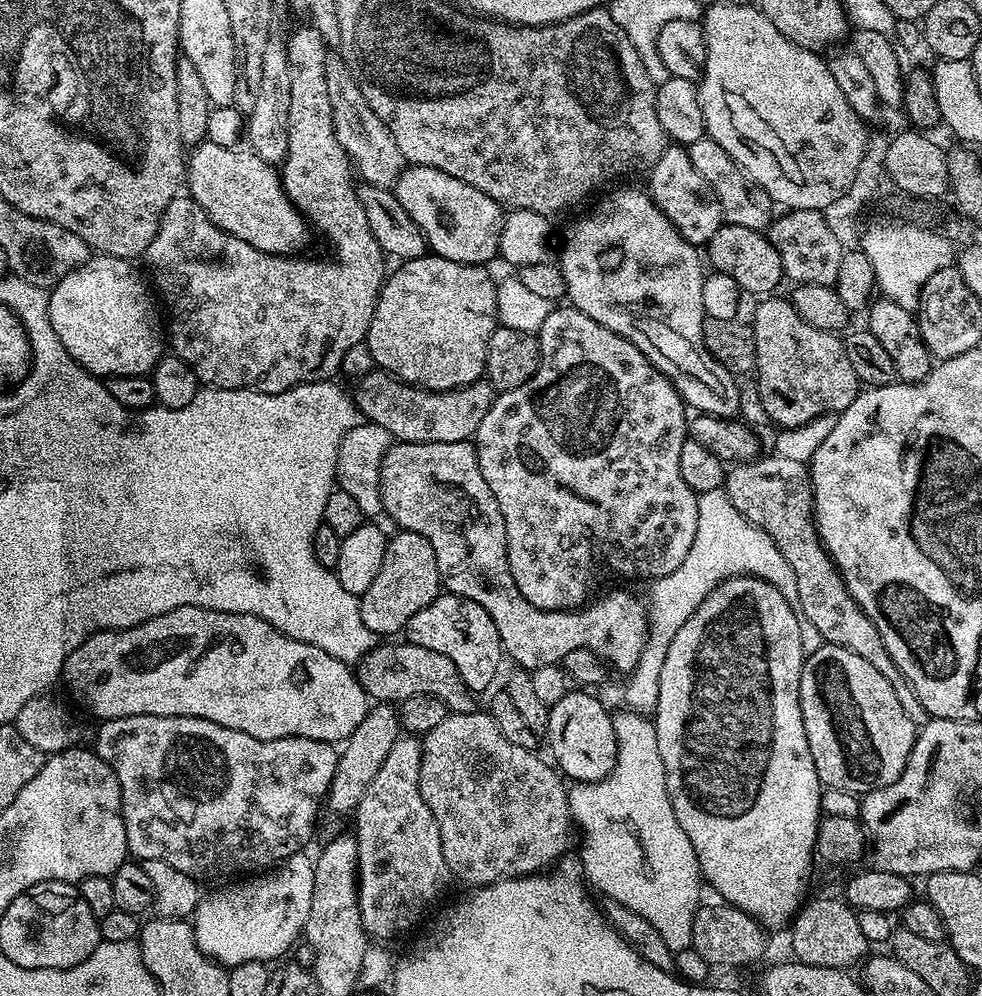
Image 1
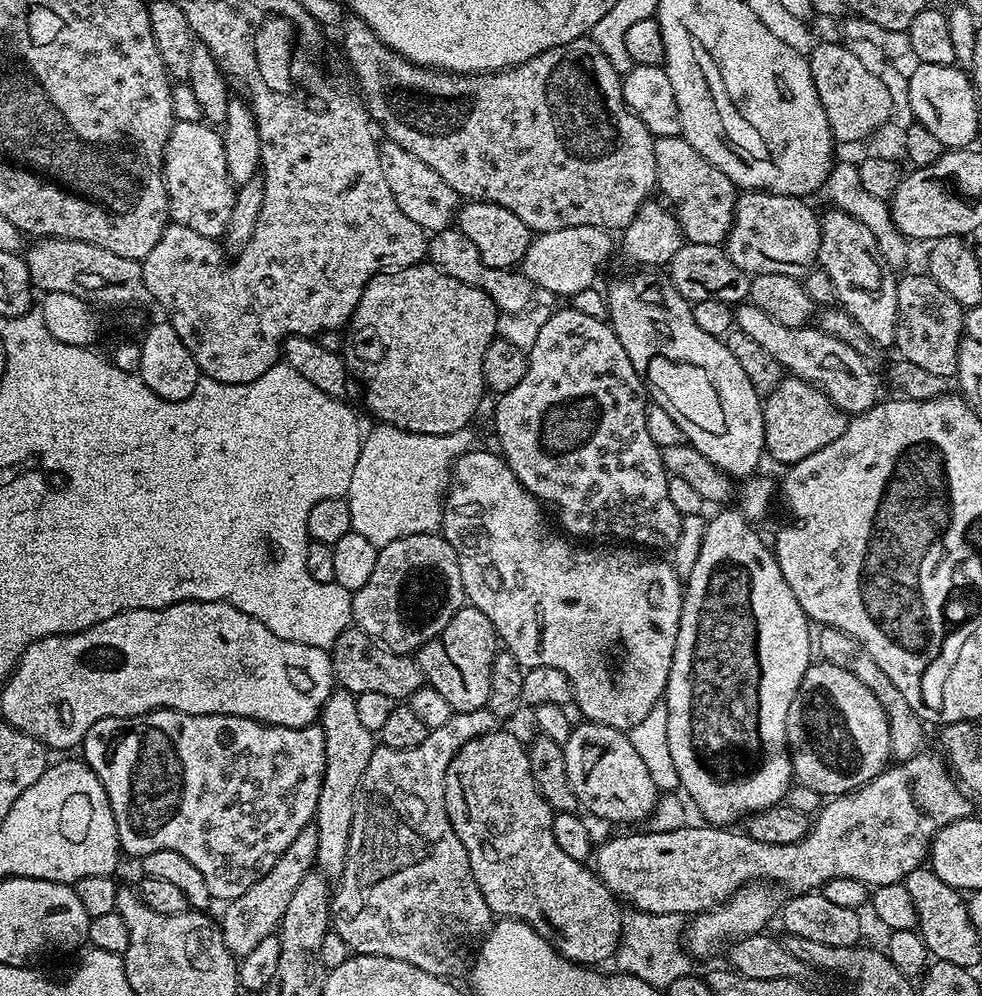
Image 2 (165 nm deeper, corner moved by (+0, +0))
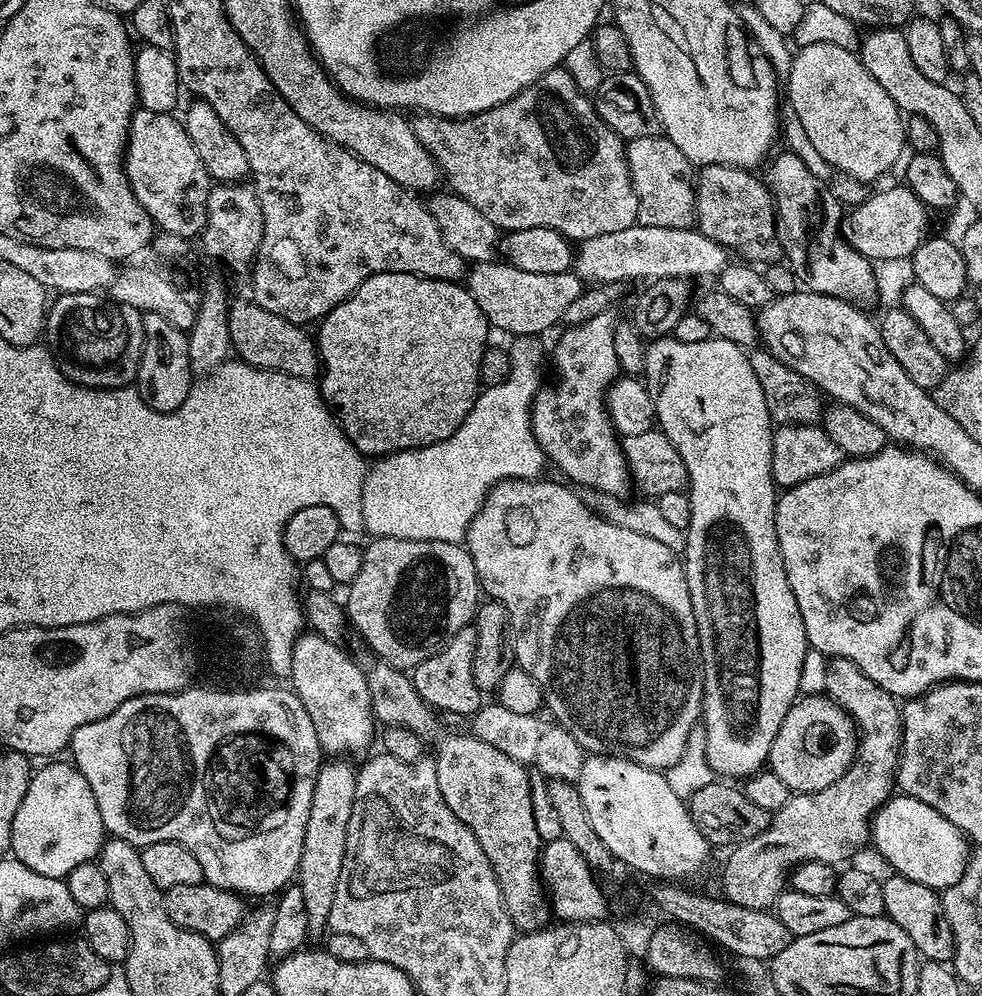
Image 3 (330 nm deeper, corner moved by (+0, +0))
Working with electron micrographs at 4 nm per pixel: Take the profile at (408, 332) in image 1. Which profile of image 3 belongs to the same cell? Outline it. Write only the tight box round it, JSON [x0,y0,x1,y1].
[318,272,490,458]

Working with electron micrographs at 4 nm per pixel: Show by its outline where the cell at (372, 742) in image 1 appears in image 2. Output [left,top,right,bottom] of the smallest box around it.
[218,827,318,958]

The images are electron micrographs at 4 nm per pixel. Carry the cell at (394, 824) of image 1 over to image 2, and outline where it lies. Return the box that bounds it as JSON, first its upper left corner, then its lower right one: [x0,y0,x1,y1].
[330,707,498,978]

